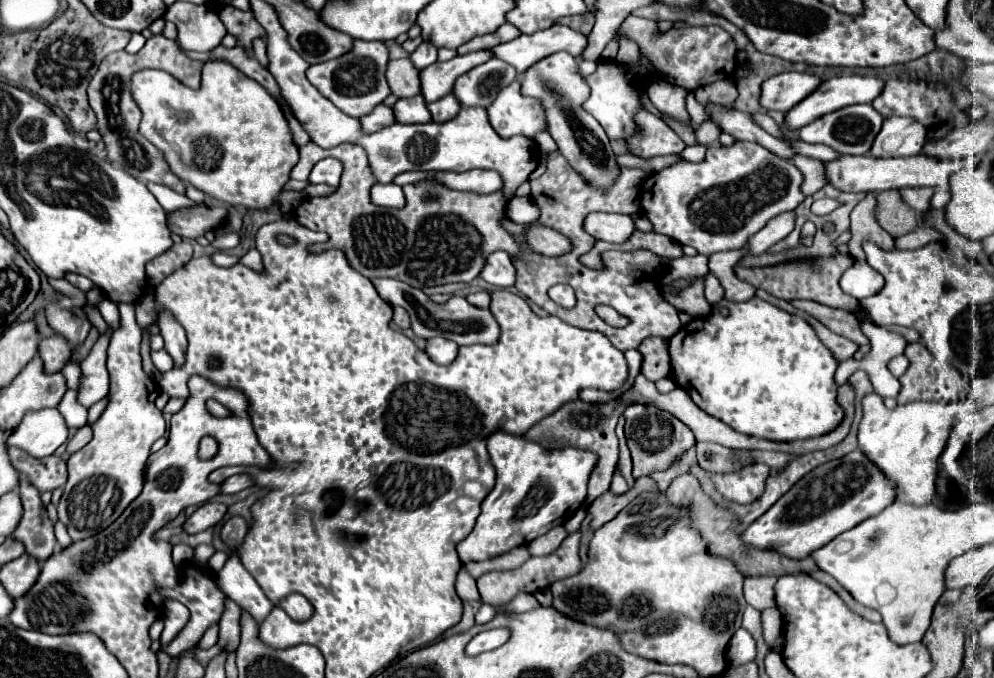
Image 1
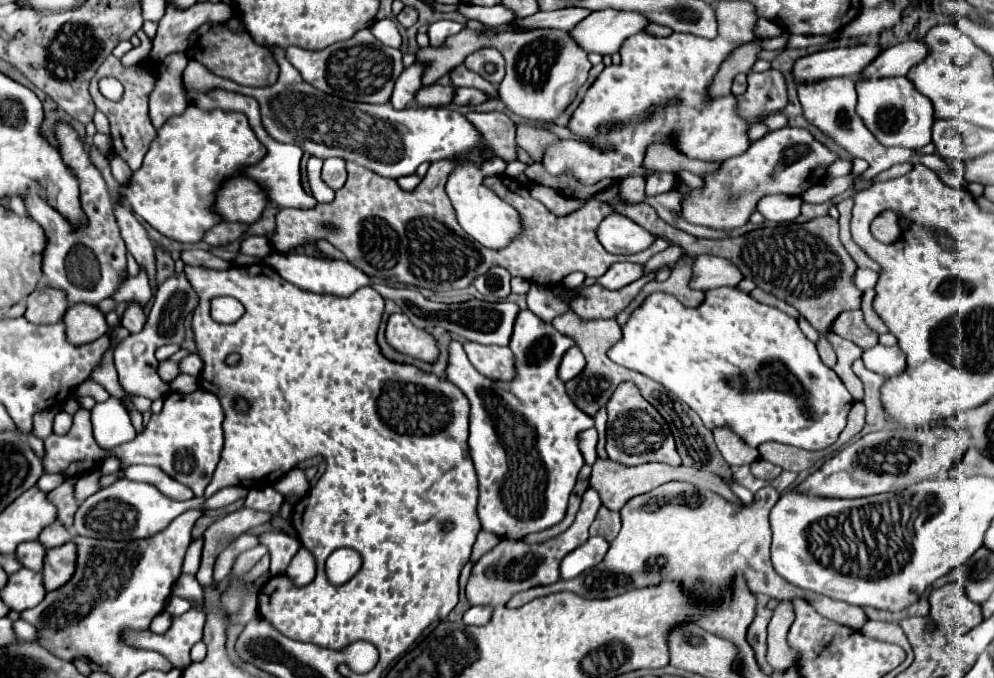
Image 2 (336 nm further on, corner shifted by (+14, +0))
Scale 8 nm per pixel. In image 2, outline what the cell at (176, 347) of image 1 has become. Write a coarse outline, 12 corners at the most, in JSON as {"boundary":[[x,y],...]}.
{"boundary":[[124,202],[114,214],[128,252],[156,292],[156,256],[148,232]]}

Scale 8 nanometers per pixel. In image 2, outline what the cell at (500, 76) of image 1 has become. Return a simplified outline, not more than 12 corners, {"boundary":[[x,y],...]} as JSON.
{"boundary":[[480,48],[464,62],[466,68],[498,86],[504,58],[496,48]]}

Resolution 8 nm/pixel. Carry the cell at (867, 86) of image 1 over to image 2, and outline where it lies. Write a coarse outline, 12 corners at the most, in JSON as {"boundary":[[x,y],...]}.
{"boundary":[[920,40],[882,50],[860,78],[904,76],[928,54]]}

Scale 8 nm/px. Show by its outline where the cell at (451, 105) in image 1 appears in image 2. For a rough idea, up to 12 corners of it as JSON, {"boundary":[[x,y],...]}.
{"boundary":[[456,88],[452,104],[474,106],[486,96],[474,88]]}

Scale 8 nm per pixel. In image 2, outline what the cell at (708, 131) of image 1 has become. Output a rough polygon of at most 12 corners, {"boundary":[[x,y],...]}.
{"boundary":[[778,70],[748,74],[738,116],[752,120],[788,104]]}

